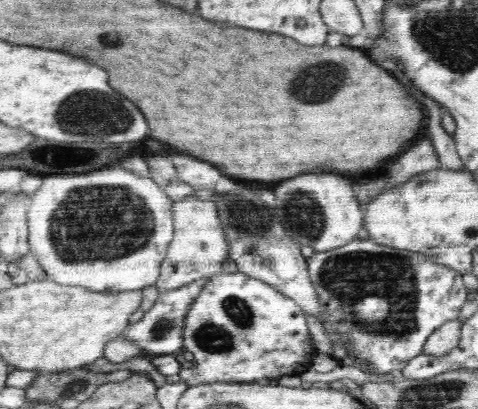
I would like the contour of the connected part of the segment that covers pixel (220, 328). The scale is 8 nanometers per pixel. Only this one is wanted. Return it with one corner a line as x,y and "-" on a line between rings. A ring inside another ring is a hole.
217,271
209,278
205,289
189,306
182,334
182,352
193,361
192,368
180,371
187,387
193,383
247,383
279,379
281,375
301,375
319,355
312,345
305,313
296,301
240,272

